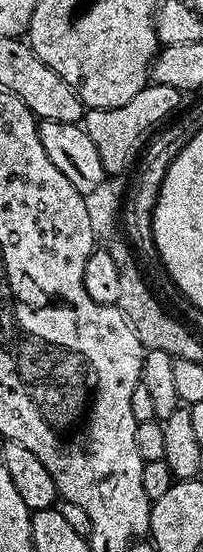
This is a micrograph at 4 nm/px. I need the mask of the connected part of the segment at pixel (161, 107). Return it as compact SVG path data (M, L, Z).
M151 82L134 98L129 98L125 106L86 109L81 127L87 131L89 138L93 138L93 146L97 146L97 154L101 154L103 169L108 177L122 177L122 172L130 173L136 167L153 133L172 115L170 112L178 106L179 100L181 94L173 86Z

